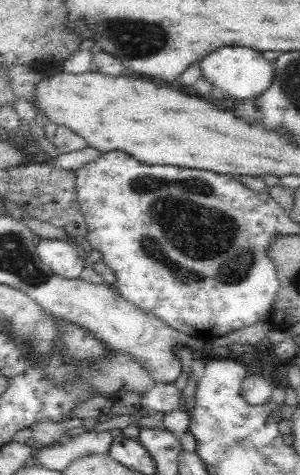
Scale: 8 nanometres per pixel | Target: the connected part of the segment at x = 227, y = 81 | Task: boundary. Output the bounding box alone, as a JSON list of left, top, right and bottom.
[199,46,274,98]

